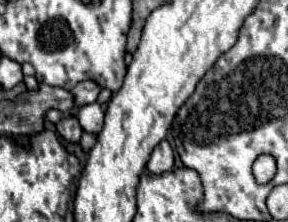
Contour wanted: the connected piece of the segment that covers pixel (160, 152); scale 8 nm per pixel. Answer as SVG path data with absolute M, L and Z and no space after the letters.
M163 140L151 154L149 162L147 162L147 170L151 174L163 174L163 172L169 172L173 170L173 164L175 164L175 158L173 158L173 150L169 146L167 140Z

